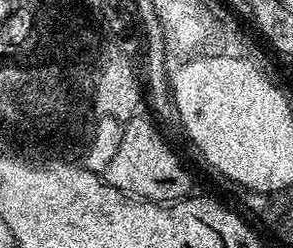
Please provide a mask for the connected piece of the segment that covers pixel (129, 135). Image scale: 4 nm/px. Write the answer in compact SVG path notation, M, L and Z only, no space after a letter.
M131 117L125 120L120 137L120 146L112 156L104 172L108 185L132 195L135 199L146 199L149 203L172 203L191 194L190 175L178 155L166 144L166 139L146 119Z

